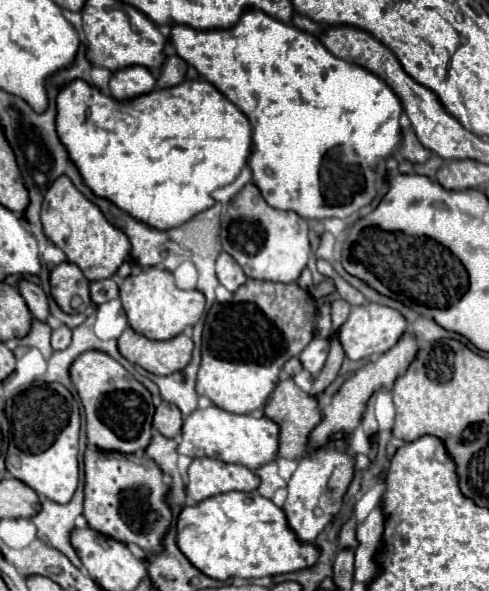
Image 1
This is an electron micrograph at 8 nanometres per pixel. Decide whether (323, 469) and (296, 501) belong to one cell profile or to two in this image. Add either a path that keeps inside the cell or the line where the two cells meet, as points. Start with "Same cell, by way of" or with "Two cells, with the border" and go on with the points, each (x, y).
Same cell, by way of (315, 474), (297, 482)

